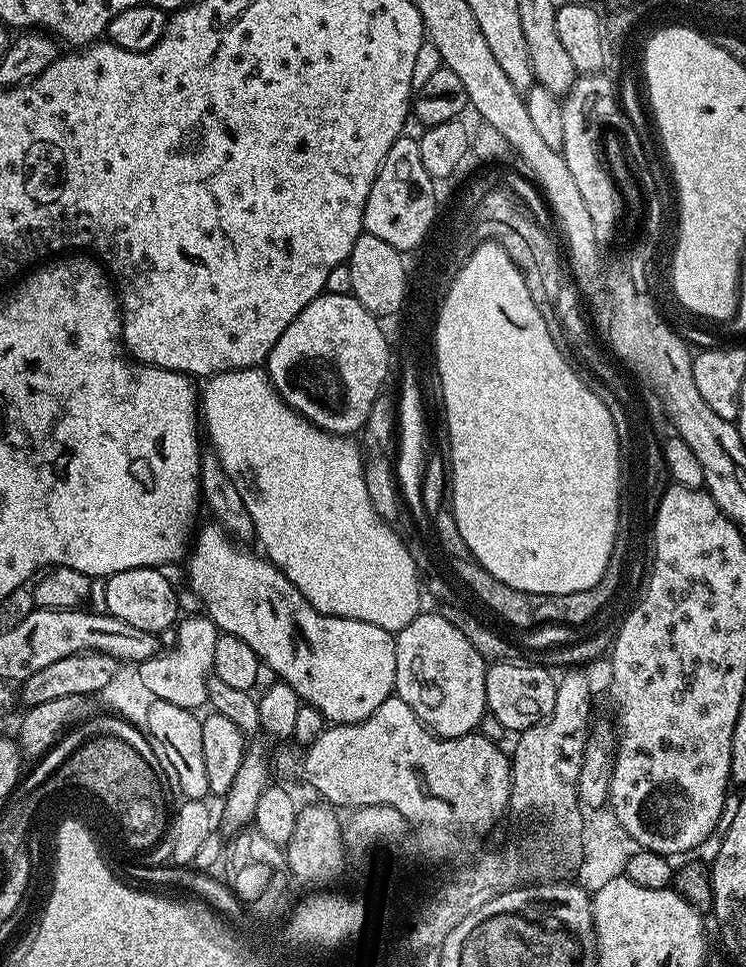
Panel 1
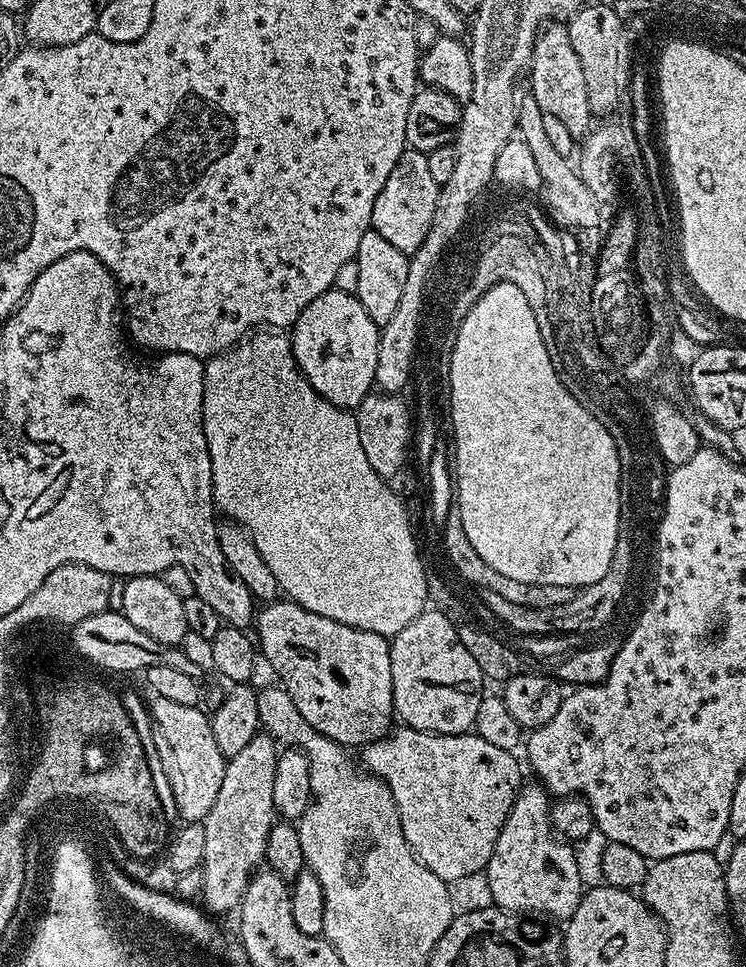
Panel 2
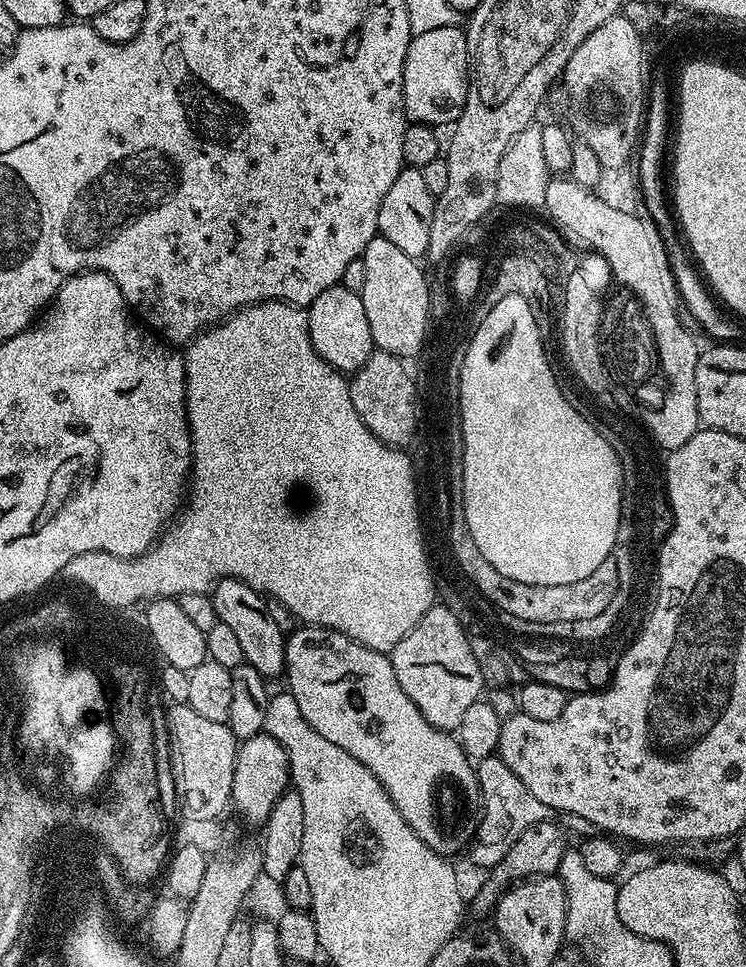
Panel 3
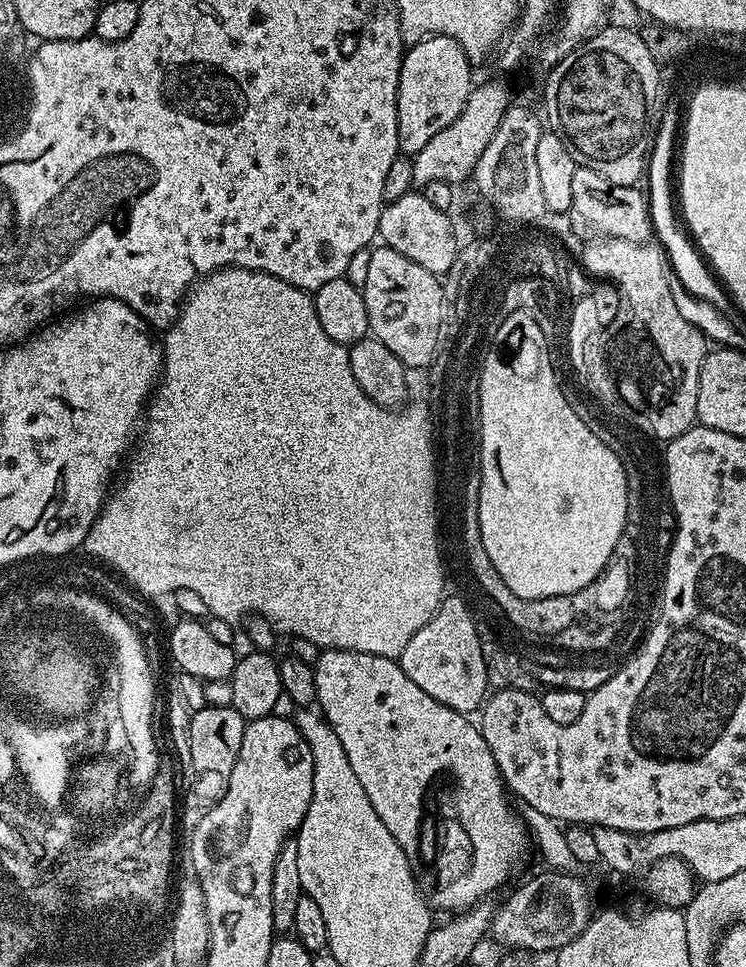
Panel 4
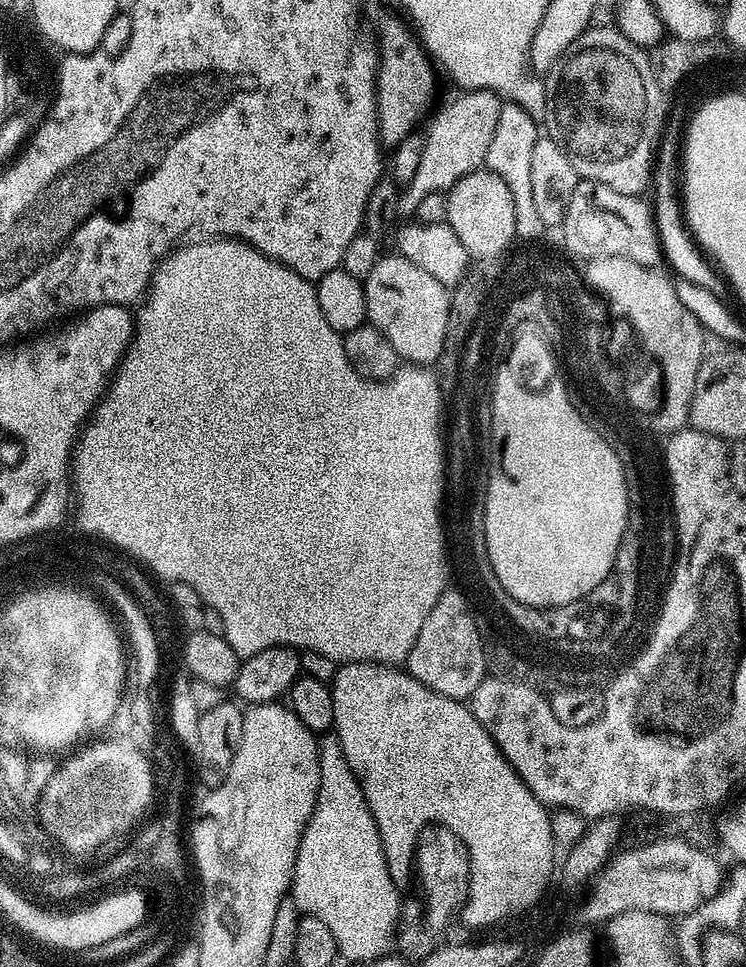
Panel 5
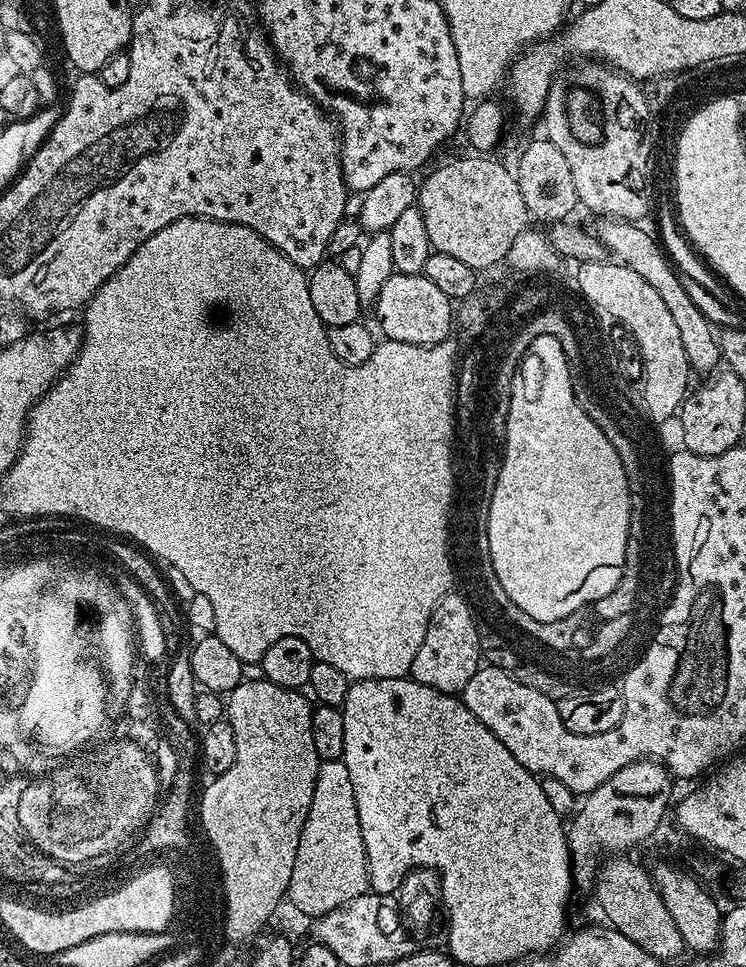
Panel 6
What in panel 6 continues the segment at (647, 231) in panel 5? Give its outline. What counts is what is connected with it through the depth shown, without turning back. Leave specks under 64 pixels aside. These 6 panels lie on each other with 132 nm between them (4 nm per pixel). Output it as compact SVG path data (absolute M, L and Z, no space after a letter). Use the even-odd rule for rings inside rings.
M608 218L601 224L604 225L598 228L598 235L605 249L619 263L626 265L630 270L634 270L634 274L640 275L646 282L650 282L650 286L654 286L654 290L658 290L662 302L666 302L670 314L674 314L674 323L678 326L678 335L682 338L682 346L686 349L689 369L696 371L697 368L700 372L709 371L708 373L711 373L713 371L711 368L716 363L719 365L722 360L714 325L703 316L701 310L698 310L693 294L691 295L684 289L685 281L681 279L676 268L665 255L661 241L655 235L652 237L646 229L640 228L644 226L636 222ZM712 331L714 332L712 333Z

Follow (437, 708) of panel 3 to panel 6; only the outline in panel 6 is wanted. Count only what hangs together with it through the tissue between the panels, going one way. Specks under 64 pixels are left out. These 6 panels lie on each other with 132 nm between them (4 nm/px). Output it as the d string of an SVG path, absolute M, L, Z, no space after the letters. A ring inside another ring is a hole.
M455 598L438 602L426 626L426 638L422 638L422 646L418 646L418 654L414 654L411 679L439 692L460 694L463 693L466 682L474 678L474 674L481 666L478 630L475 628L475 614L471 605Z

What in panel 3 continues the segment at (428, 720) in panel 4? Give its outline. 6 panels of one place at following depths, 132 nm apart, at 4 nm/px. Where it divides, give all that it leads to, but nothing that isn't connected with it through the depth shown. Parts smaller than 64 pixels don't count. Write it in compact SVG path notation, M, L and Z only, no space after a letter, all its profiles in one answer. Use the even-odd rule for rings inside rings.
M300 626L295 632L287 633L286 646L286 684L287 691L294 694L298 706L302 709L302 718L327 738L334 746L342 746L350 758L358 758L378 782L390 794L394 806L398 806L398 814L406 818L406 822L422 838L422 842L435 846L440 833L439 823L434 819L434 798L428 788L447 778L466 782L470 790L479 793L477 769L473 761L463 751L460 741L451 731L435 728L422 716L422 710L406 698L406 690L398 686L398 678L394 674L391 659L385 653L375 652L346 634L336 632L332 628Z

